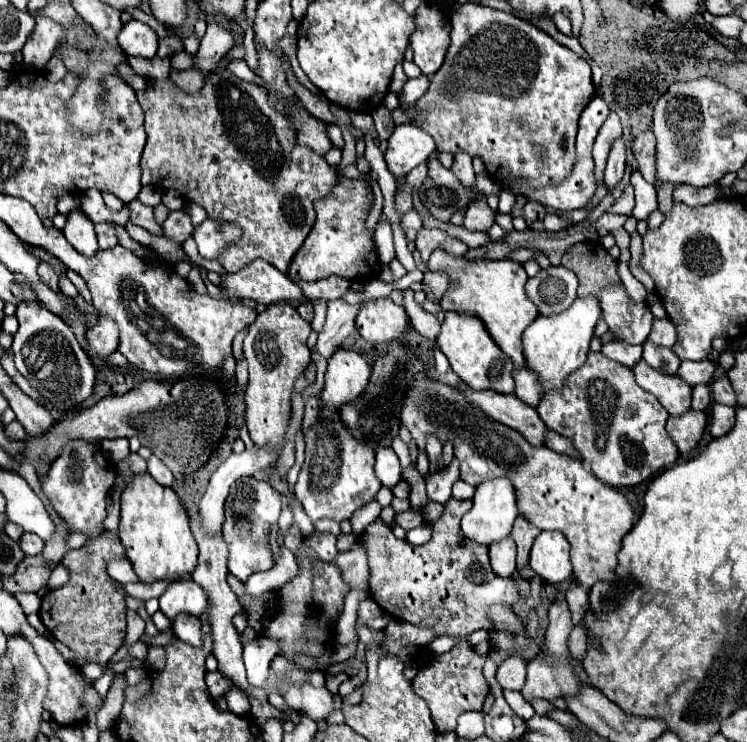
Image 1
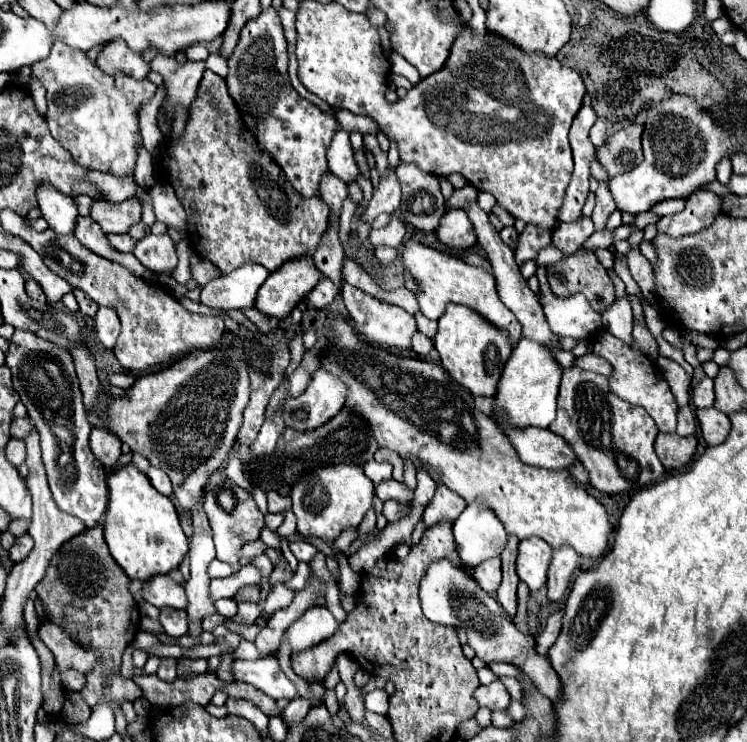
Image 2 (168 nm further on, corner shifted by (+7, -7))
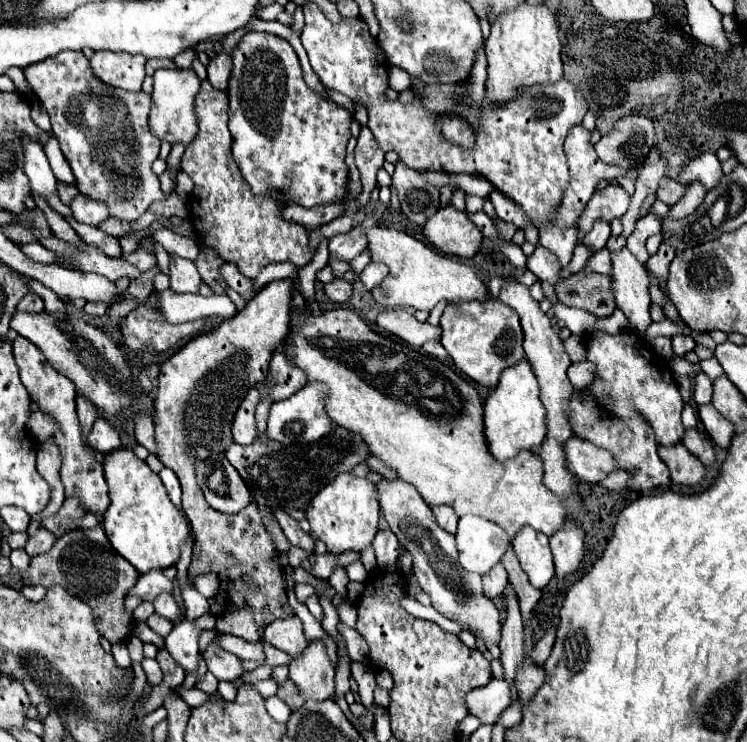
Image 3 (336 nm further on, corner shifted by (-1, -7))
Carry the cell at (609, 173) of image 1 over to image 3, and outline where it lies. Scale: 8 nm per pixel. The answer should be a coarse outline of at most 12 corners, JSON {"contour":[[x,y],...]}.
{"contour":[[598,219],[584,245],[600,251],[612,235],[610,223]]}

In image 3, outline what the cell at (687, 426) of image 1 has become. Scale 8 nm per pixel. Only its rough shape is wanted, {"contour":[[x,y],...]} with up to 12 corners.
{"contour":[[684,443],[658,447],[678,485],[702,483],[706,469]]}

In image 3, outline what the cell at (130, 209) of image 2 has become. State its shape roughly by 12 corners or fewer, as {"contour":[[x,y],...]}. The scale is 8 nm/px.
{"contour":[[78,195],[72,201],[76,221],[98,227],[110,217],[106,203]]}

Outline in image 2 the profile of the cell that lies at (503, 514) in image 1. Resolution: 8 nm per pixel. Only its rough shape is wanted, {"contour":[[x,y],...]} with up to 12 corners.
{"contour":[[468,505],[452,525],[466,567],[500,557],[508,535],[492,511]]}

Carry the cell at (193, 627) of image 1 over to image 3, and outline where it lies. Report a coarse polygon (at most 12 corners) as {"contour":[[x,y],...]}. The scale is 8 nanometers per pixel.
{"contour":[[170,593],[158,595],[156,613],[178,621],[182,609]]}

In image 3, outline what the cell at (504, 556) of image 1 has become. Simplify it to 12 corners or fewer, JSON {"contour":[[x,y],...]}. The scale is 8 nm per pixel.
{"contour":[[498,563],[482,577],[484,593],[494,599],[508,585],[508,573]]}

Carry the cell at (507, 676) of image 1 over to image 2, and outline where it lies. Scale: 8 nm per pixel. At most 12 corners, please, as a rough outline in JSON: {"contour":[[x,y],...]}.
{"contour":[[500,681],[480,685],[474,699],[480,707],[502,711],[510,695]]}

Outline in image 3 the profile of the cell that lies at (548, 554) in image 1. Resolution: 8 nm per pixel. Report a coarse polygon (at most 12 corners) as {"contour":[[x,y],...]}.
{"contour":[[524,527],[514,553],[536,589],[554,577],[548,537]]}

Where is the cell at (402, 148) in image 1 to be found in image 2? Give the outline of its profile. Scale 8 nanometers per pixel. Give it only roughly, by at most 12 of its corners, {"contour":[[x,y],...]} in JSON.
{"contour":[[394,169],[380,181],[364,209],[364,223],[400,207],[400,183]]}

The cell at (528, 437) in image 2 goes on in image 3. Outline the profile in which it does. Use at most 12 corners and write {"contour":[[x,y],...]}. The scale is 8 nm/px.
{"contour":[[570,437],[564,447],[568,471],[586,483],[616,471],[614,457]]}

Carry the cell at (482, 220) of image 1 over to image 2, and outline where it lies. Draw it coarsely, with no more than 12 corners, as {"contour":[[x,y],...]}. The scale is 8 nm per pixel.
{"contour":[[448,209],[434,233],[440,243],[470,249],[476,233],[466,211]]}

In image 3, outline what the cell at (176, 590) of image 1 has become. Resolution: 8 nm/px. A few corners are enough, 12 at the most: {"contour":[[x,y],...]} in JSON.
{"contour":[[162,571],[140,575],[128,595],[154,601],[174,583]]}

